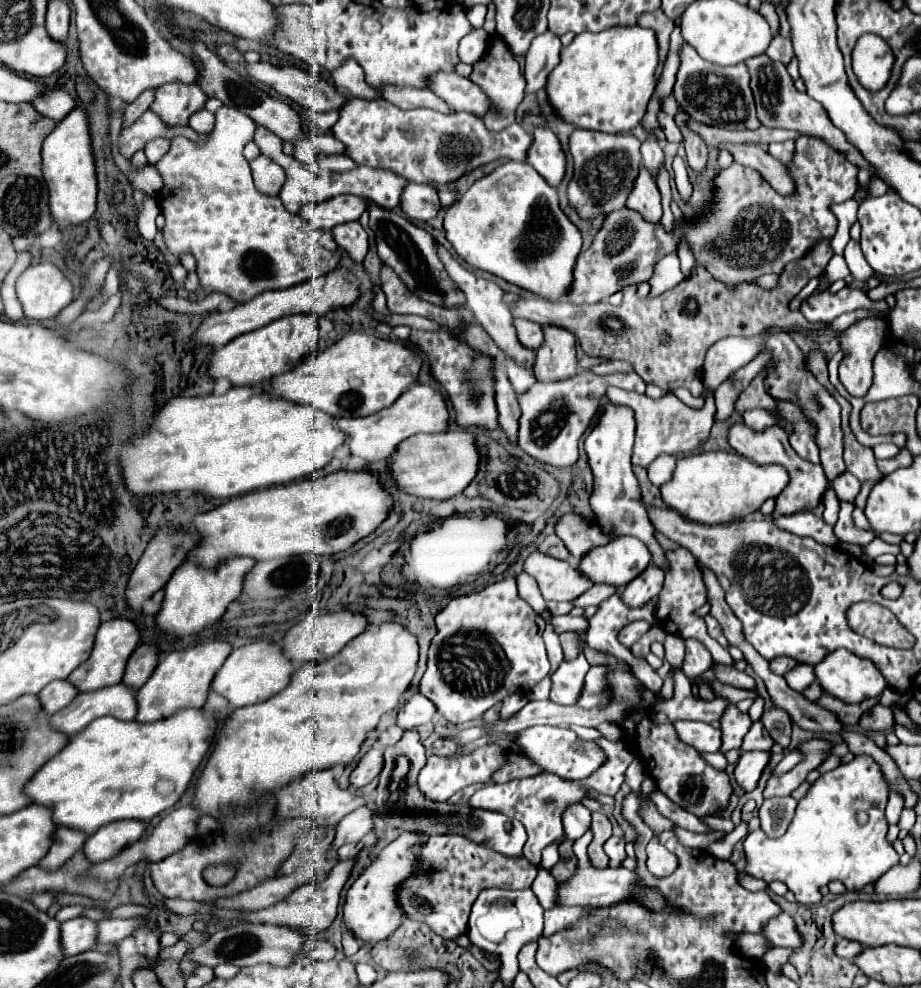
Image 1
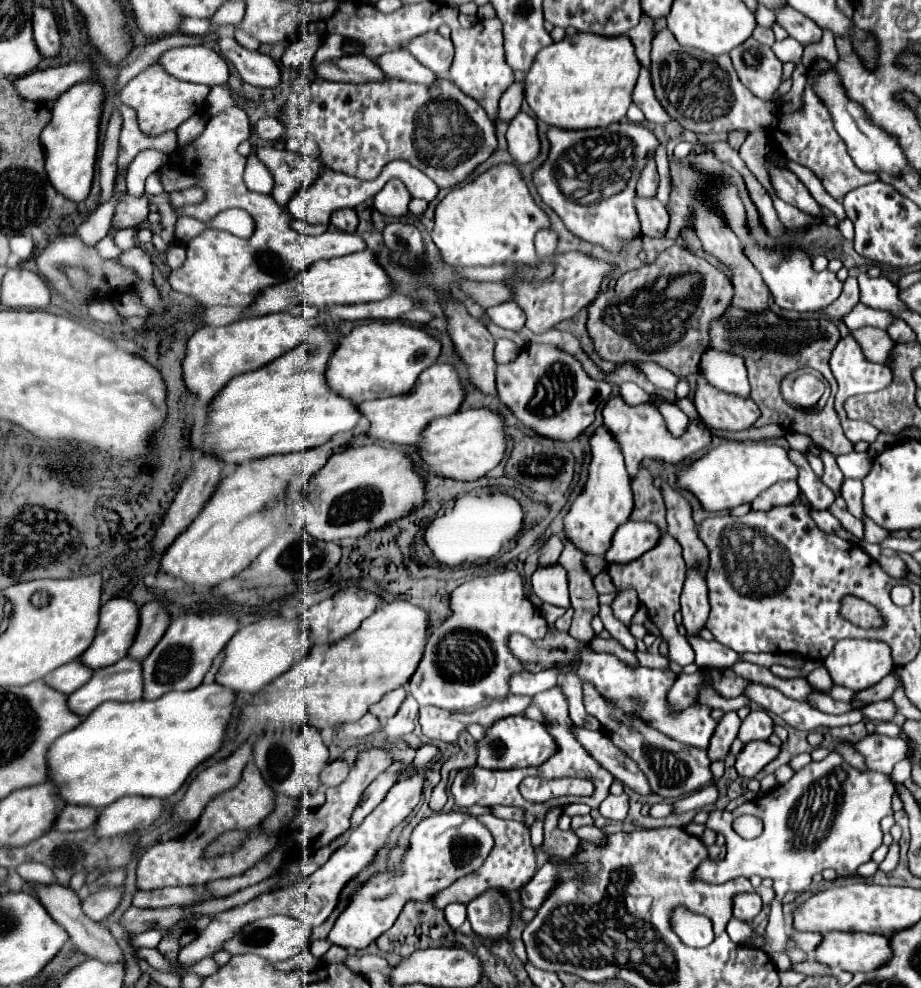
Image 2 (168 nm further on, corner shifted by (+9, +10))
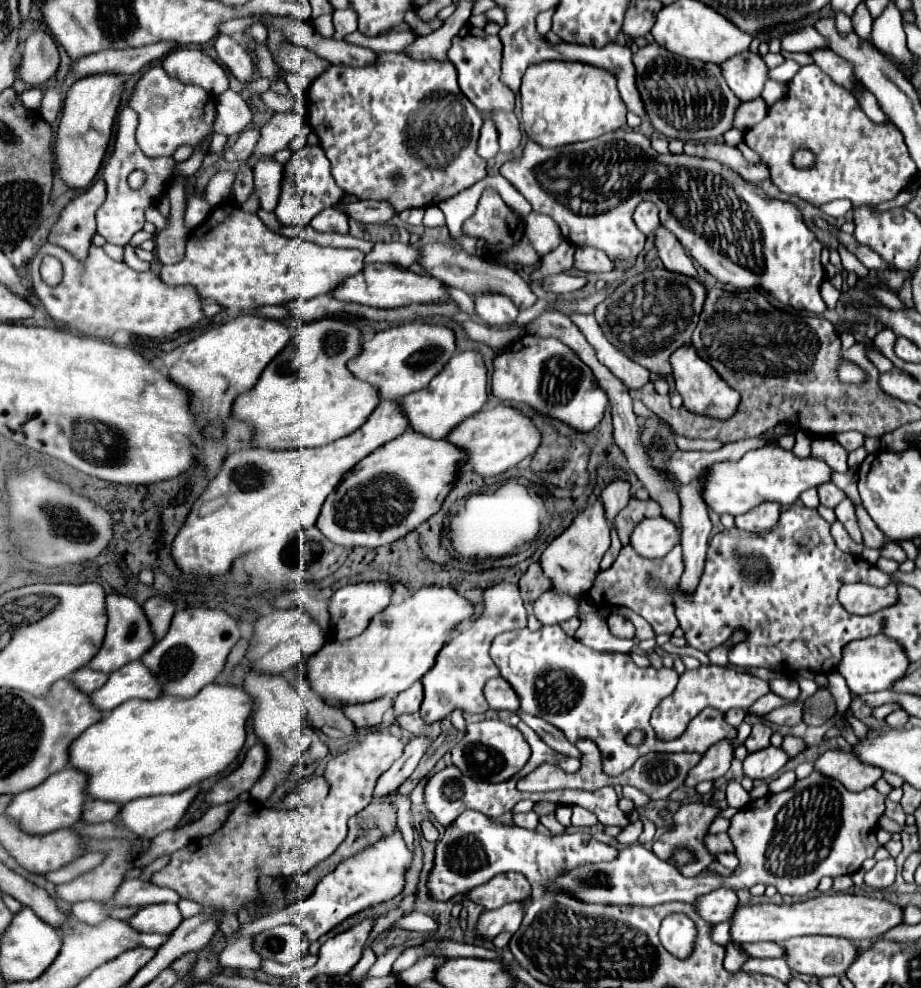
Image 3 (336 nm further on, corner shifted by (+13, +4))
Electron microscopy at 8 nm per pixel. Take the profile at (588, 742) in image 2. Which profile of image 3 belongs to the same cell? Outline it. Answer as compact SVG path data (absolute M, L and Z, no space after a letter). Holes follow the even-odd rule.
M518 710L518 716L532 728L532 730L536 730L538 732L538 736L552 748L552 750L556 750L556 752L560 752L560 754L566 754L566 756L574 756L574 758L582 758L582 752L566 738L566 736L562 736L562 730L558 730L556 726L550 726L548 722L542 722L542 718L534 718L534 716L530 716L530 714L526 714L526 712L522 712L522 710Z

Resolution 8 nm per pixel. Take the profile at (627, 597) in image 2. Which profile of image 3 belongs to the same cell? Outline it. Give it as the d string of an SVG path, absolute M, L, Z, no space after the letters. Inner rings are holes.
M610 614L608 616L608 628L616 638L634 638L634 624L630 620L626 620L620 614Z

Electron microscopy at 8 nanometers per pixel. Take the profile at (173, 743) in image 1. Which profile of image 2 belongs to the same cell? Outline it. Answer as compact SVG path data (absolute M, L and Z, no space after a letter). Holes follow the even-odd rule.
M216 682L202 684L188 692L168 692L166 696L152 702L104 702L92 714L88 714L80 726L66 732L50 746L50 780L60 786L60 794L68 804L84 804L92 808L104 808L122 796L172 796L200 762L208 760L220 750L234 706L236 692Z

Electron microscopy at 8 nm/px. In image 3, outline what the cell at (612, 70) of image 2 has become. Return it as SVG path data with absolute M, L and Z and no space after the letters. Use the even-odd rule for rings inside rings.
M538 62L534 66L528 66L520 86L520 100L524 130L534 142L544 148L592 140L626 126L626 106L618 94L614 74L598 66L586 66L584 62Z

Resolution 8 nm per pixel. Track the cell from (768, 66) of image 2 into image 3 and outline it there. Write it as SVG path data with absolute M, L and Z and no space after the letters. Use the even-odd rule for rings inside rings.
M750 48L722 62L720 68L730 90L742 98L742 102L758 98L768 82L768 66L764 64L762 56L754 54Z

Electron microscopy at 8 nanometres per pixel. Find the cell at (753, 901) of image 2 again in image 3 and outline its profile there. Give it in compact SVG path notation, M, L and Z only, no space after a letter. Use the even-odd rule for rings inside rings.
M714 890L710 894L704 894L696 902L700 914L704 920L718 924L718 922L730 922L730 914L738 908L738 894L734 890Z

